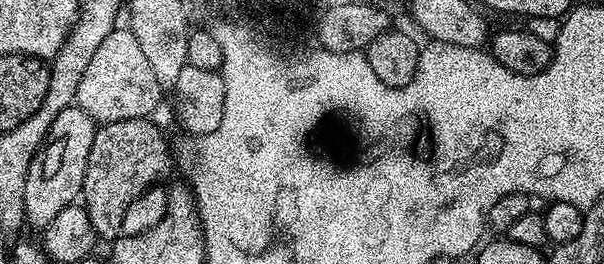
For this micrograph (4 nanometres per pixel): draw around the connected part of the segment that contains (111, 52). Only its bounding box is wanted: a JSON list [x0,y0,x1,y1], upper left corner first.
[75,28,162,124]

